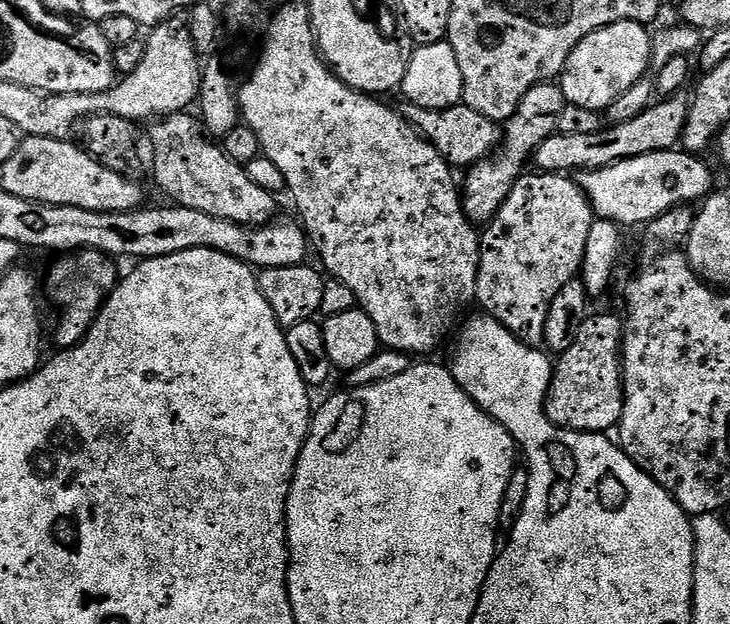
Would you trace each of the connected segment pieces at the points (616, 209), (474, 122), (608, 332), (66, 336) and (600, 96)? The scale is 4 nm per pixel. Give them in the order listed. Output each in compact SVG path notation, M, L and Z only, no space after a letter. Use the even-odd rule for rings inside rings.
M687 150L651 152L638 158L619 160L598 170L581 172L578 183L592 204L592 211L601 220L621 226L647 226L679 204L700 202L713 191L712 172L699 155Z
M463 102L453 108L430 110L417 104L405 103L402 115L424 139L429 140L443 154L453 169L467 170L473 164L479 164L497 151L502 140L502 128L497 121L478 114L478 110L470 110Z
M589 315L578 342L559 353L550 373L544 409L559 428L575 432L608 434L619 425L624 413L624 365L622 349L626 324L616 316ZM552 379L552 380L551 380Z
M81 250L75 254L65 255L46 276L46 288L52 291L52 300L60 307L64 317L60 320L60 329L56 332L56 348L63 350L73 348L80 343L96 320L96 315L103 308L113 288L118 283L116 276L117 261L113 257L105 256L103 252L89 252Z
M623 20L610 26L602 26L602 30L594 30L594 34L586 34L578 46L566 58L566 66L558 77L558 83L565 101L574 106L607 110L610 102L614 102L630 86L634 86L641 78L649 75L652 63L653 33L645 25Z

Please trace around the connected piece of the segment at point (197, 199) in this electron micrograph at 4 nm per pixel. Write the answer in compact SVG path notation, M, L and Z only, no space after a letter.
M177 112L175 116L157 119L151 125L154 146L152 176L157 186L165 188L181 208L202 210L202 214L249 226L272 223L278 216L277 197L250 182L247 167L234 162L219 143L210 139L203 123L193 116L188 112Z

